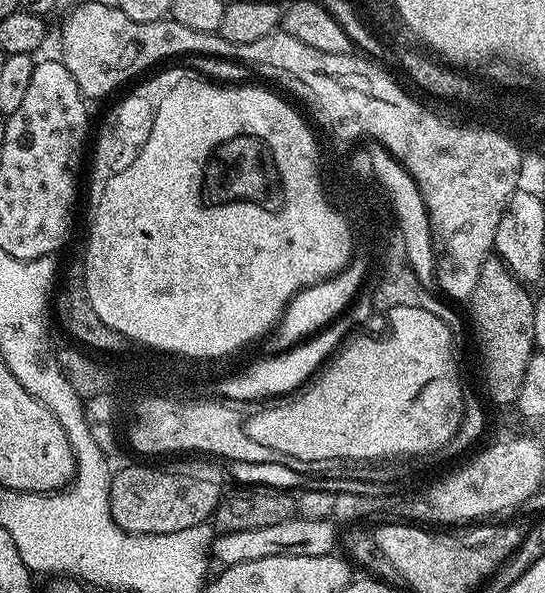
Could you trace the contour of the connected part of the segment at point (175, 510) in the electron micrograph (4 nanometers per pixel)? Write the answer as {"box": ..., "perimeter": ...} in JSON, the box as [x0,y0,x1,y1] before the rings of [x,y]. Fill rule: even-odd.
{"box":[110,465,222,533],"perimeter":[[[128,465],[117,472],[112,479],[110,495],[110,515],[123,533],[169,533],[186,531],[186,527],[205,524],[215,514],[220,503],[222,489],[212,481],[200,477],[187,477],[184,473],[167,473],[164,469],[151,469],[148,465]]]}

